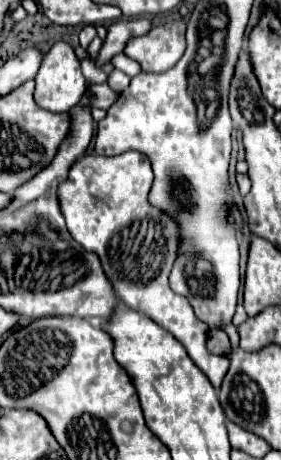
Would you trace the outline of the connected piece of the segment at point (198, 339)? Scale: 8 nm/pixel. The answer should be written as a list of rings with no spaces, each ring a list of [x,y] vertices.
[[[123,152],[119,156],[85,154],[71,166],[67,182],[59,186],[61,210],[71,236],[89,252],[101,258],[107,278],[113,282],[117,296],[131,308],[167,332],[171,332],[187,350],[189,358],[219,390],[229,368],[227,356],[211,356],[205,350],[207,324],[197,320],[187,298],[169,288],[169,272],[181,244],[181,230],[173,216],[149,206],[149,190],[153,184],[151,162],[145,154]]]

